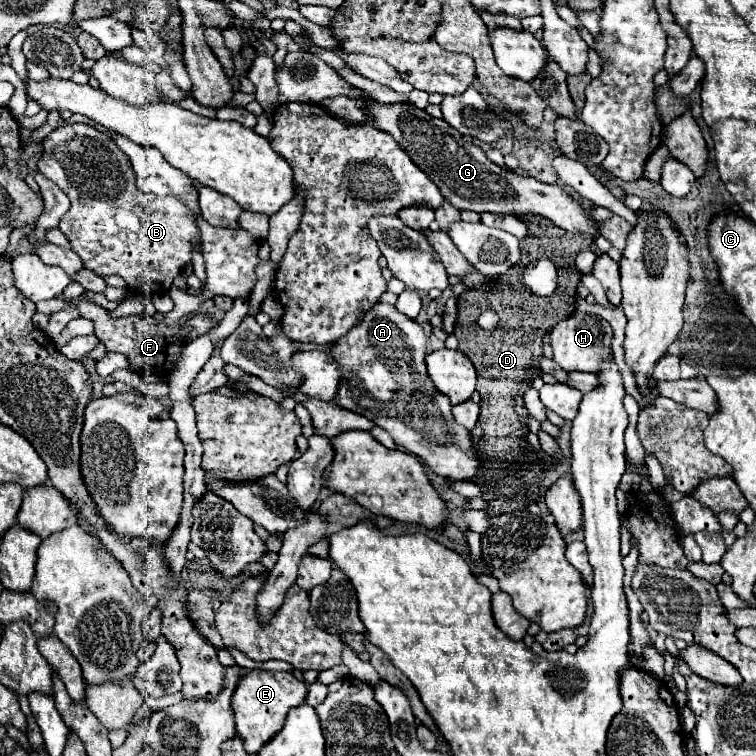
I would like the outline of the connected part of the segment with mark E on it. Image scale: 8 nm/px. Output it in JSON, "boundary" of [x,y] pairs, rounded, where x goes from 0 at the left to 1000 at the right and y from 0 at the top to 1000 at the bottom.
{"boundary":[[[331,886],[328,892],[323,892],[307,921],[307,939],[312,966],[323,976],[325,995],[341,997],[344,989],[376,963],[381,939],[397,934],[402,926],[405,926],[405,905],[392,899],[384,889]]]}

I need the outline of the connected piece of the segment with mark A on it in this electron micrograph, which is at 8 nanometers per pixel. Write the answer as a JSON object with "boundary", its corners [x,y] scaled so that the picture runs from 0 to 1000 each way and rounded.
{"boundary":[[[497,402],[497,407],[492,407],[492,413],[487,413],[487,418],[481,418],[481,423],[466,434],[460,444],[455,444],[455,450],[447,450],[439,458],[439,471],[452,492],[452,505],[442,532],[508,566],[521,579],[526,593],[556,606],[574,627],[598,638],[627,638],[635,630],[635,601],[622,582],[622,571],[603,561],[595,542],[595,529],[582,524],[566,503],[566,492],[561,489],[563,452],[566,447],[553,426],[537,421],[516,402]]]}

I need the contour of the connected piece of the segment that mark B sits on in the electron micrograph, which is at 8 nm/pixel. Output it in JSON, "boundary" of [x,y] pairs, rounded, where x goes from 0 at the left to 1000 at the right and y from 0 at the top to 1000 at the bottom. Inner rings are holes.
{"boundary":[[[87,164],[74,169],[58,183],[56,209],[50,212],[50,225],[66,235],[82,254],[93,262],[93,278],[79,291],[79,304],[90,315],[95,333],[101,333],[111,354],[140,368],[156,362],[169,373],[177,389],[217,389],[225,384],[228,370],[241,360],[243,349],[251,347],[254,331],[265,325],[265,310],[259,302],[259,288],[243,270],[228,262],[206,262],[201,257],[185,254],[180,249],[180,230],[169,206],[153,193],[153,188],[119,164]]]}

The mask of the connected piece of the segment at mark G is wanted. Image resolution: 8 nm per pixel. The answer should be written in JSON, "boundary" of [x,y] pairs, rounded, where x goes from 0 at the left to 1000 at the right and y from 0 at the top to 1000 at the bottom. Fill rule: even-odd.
{"boundary":[[[481,132],[481,143],[489,159],[503,172],[521,180],[529,196],[553,217],[561,230],[582,249],[587,262],[608,278],[627,280],[664,280],[664,283],[717,283],[749,307],[778,307],[791,312],[791,294],[786,294],[767,267],[762,267],[749,251],[733,243],[712,241],[701,233],[675,228],[651,217],[638,196],[616,188],[606,172],[587,159],[571,156],[563,146],[553,146],[548,138],[511,140],[497,132]]]}

